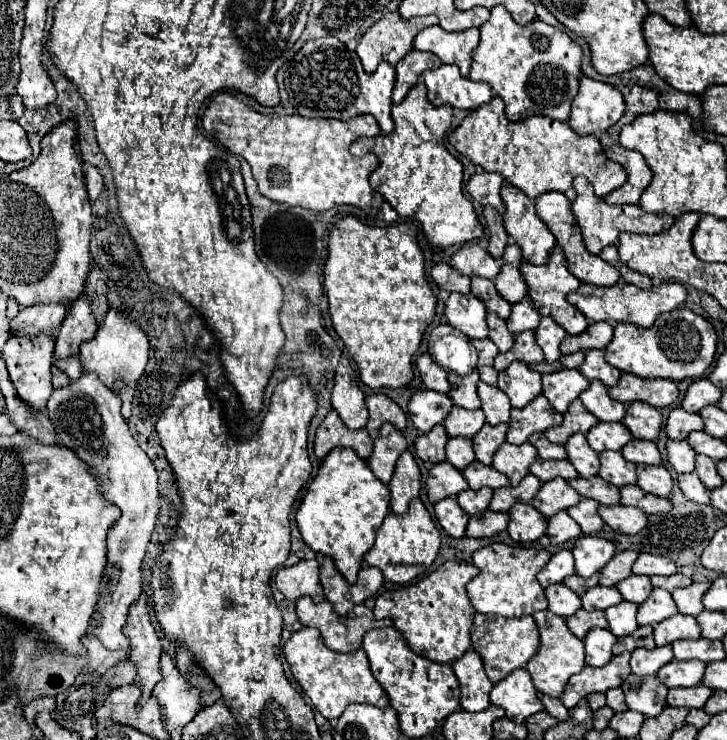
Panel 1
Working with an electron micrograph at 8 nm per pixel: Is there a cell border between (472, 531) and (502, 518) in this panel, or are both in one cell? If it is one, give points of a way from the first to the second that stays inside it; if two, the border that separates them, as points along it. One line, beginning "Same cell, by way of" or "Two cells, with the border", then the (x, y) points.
Same cell, by way of (487, 524)

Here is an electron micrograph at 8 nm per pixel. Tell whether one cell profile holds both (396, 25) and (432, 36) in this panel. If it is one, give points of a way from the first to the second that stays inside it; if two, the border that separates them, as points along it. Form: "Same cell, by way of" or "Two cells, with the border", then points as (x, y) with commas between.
Two cells, with the border (414, 48), (413, 43), (415, 37), (417, 37), (417, 35), (421, 31), (423, 31), (423, 29), (426, 29), (427, 27), (433, 25), (440, 24)

